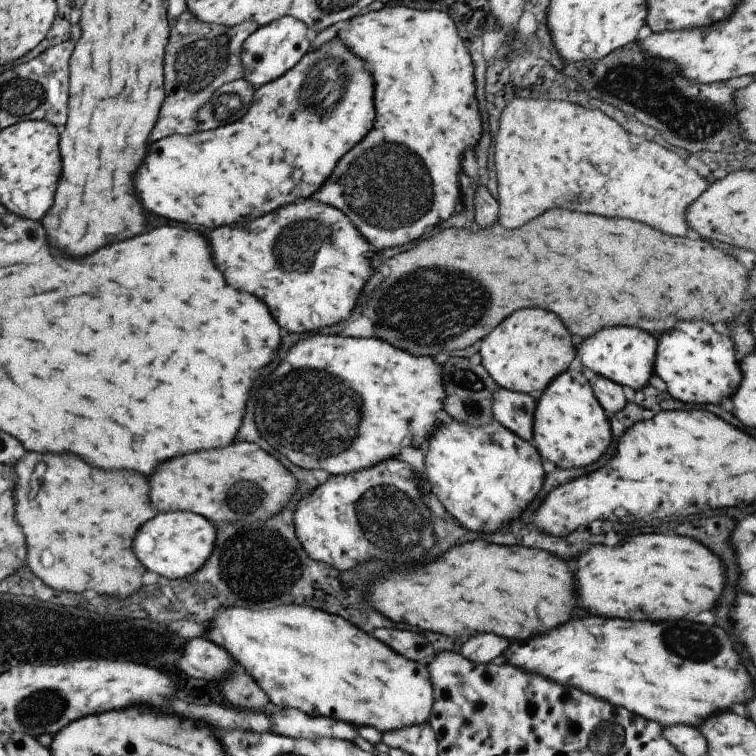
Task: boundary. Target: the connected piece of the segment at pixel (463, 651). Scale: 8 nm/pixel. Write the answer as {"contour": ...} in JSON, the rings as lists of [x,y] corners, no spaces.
{"contour":[[[475,634],[459,648],[459,654],[474,663],[487,664],[489,660],[497,658],[507,646],[505,638],[495,634]]]}

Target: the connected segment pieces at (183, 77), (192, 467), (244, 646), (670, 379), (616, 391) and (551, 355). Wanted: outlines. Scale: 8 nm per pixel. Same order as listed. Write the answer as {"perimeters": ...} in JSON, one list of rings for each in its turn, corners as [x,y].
{"perimeters":[[[[187,10],[175,20],[169,32],[169,46],[163,62],[163,90],[165,100],[159,108],[159,116],[149,132],[147,140],[155,142],[169,134],[193,134],[195,116],[205,101],[209,102],[218,88],[228,82],[242,79],[240,52],[243,40],[257,30],[257,24],[243,21],[233,27],[219,24],[199,24],[187,14]]],[[[235,442],[227,448],[163,460],[147,483],[151,507],[155,510],[189,511],[209,518],[215,526],[229,520],[249,524],[251,520],[271,518],[287,504],[287,500],[291,500],[291,496],[295,496],[297,488],[295,476],[291,476],[275,456],[269,456],[249,442]]],[[[289,604],[289,606],[281,606],[281,608],[271,608],[271,610],[247,610],[247,608],[219,608],[213,618],[207,622],[205,626],[205,636],[207,640],[211,640],[213,644],[217,644],[219,648],[223,648],[235,664],[239,664],[257,684],[259,688],[263,688],[263,692],[267,694],[270,702],[279,706],[280,708],[297,708],[309,716],[329,716],[329,718],[335,718],[335,720],[343,720],[343,722],[349,722],[349,724],[357,724],[357,726],[373,726],[375,730],[379,732],[387,732],[399,730],[399,728],[411,728],[415,724],[428,724],[429,716],[431,716],[431,706],[433,706],[433,694],[429,682],[427,682],[427,668],[423,664],[417,664],[417,662],[411,662],[411,660],[405,660],[403,656],[395,654],[393,650],[389,650],[387,646],[383,646],[381,642],[377,642],[375,638],[359,632],[355,626],[351,626],[349,622],[343,622],[339,616],[329,616],[327,612],[321,612],[321,610],[315,610],[313,608],[307,608],[307,606],[299,606],[297,604]]],[[[685,320],[656,337],[653,375],[663,381],[666,391],[674,399],[685,404],[717,404],[739,388],[741,372],[739,362],[735,360],[733,342],[728,336],[715,332],[712,324],[703,320]]],[[[582,368],[581,372],[588,380],[595,400],[599,402],[601,408],[605,410],[607,414],[615,414],[625,407],[627,400],[625,400],[625,396],[623,396],[620,384],[605,378],[605,376],[595,374],[595,372],[587,370],[587,368]]],[[[517,310],[478,342],[480,365],[491,380],[502,389],[516,393],[539,394],[561,372],[567,370],[575,358],[571,336],[563,324],[545,310]]]]}

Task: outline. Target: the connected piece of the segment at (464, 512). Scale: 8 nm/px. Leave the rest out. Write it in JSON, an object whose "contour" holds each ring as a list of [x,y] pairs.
{"contour":[[[439,412],[437,420],[439,424],[435,432],[427,438],[421,450],[424,454],[427,482],[445,512],[467,530],[481,530],[481,524],[485,524],[485,532],[495,532],[503,522],[519,516],[519,512],[529,504],[529,500],[535,498],[543,482],[539,454],[535,452],[533,444],[521,440],[514,432],[505,430],[495,420],[477,428],[458,420],[447,422],[443,412]]]}

